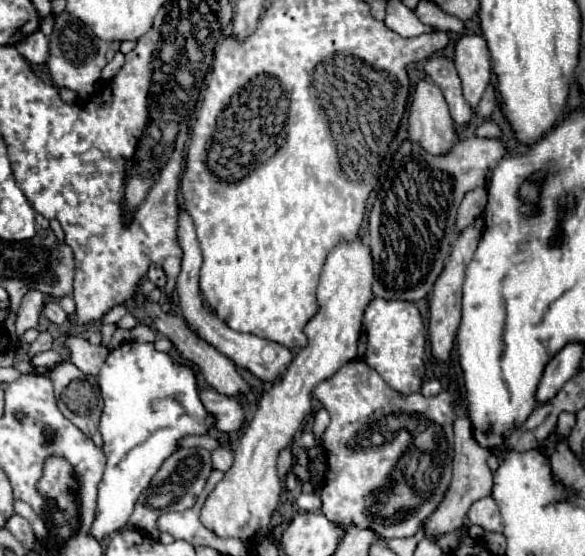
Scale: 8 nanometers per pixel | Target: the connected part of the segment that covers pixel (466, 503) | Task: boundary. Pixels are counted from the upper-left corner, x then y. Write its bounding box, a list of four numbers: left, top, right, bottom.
[426,409,494,539]

